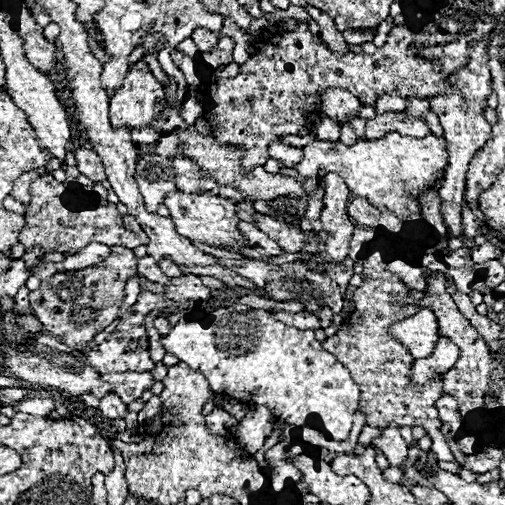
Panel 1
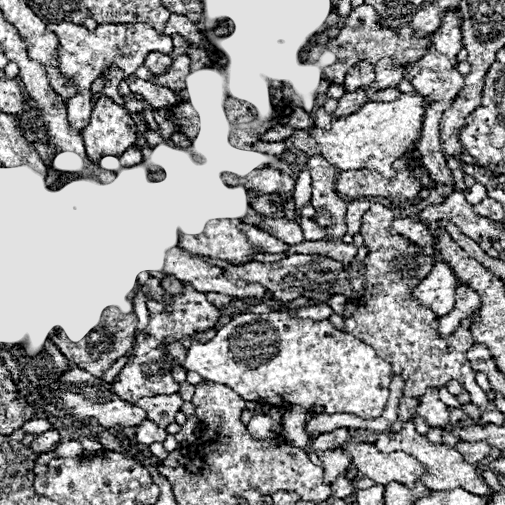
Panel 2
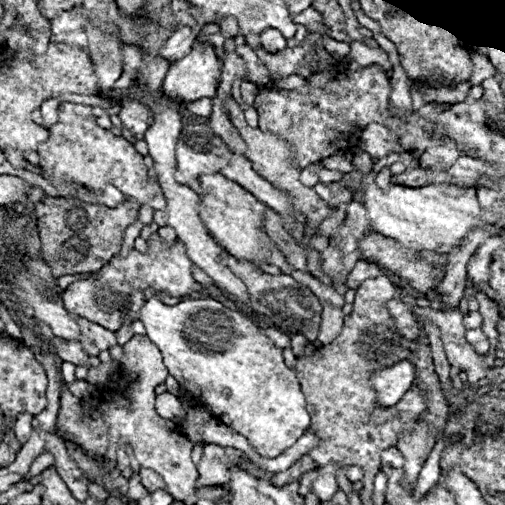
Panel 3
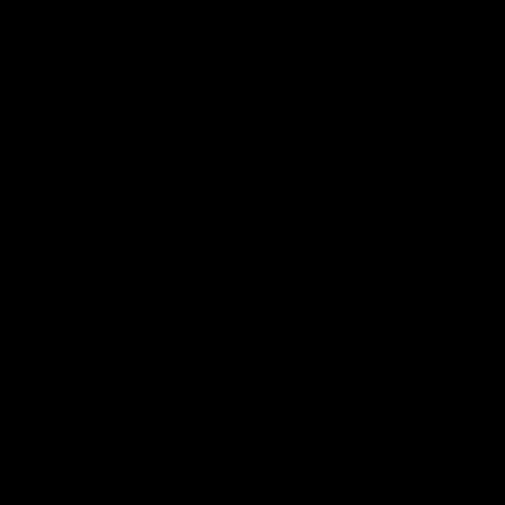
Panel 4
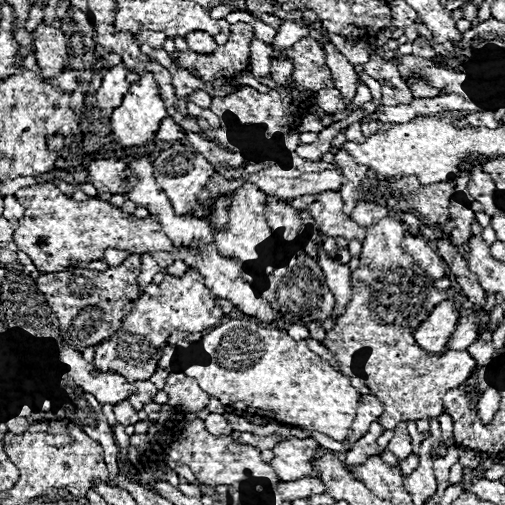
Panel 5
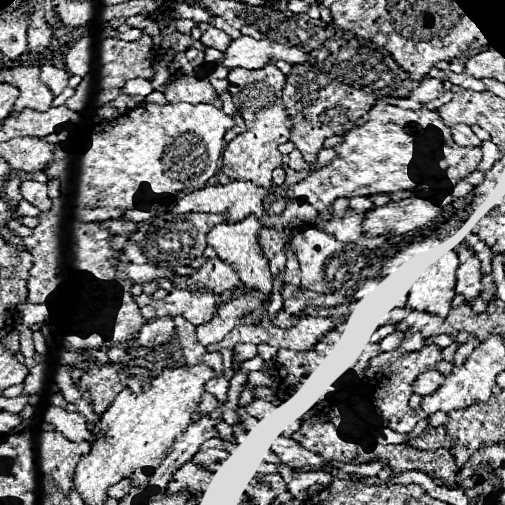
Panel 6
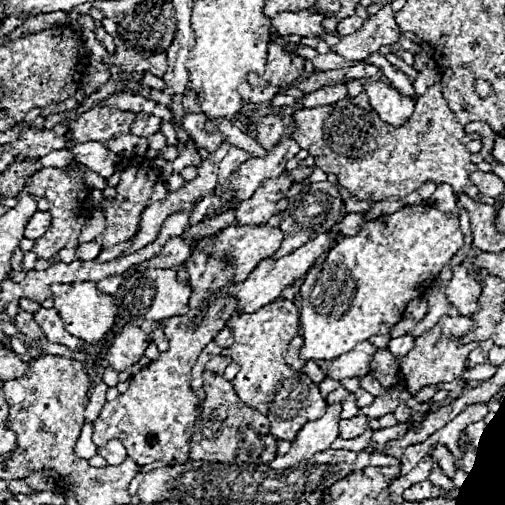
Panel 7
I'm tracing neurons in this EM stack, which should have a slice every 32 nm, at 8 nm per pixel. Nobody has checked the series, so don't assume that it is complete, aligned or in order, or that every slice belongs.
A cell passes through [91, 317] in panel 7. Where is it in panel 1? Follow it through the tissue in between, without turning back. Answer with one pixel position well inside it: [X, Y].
[139, 103]

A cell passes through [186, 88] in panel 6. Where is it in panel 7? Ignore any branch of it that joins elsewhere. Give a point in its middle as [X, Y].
[355, 364]

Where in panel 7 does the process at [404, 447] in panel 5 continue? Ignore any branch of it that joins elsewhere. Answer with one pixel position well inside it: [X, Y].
[489, 184]

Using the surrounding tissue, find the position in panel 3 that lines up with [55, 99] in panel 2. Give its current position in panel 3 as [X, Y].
[166, 18]

